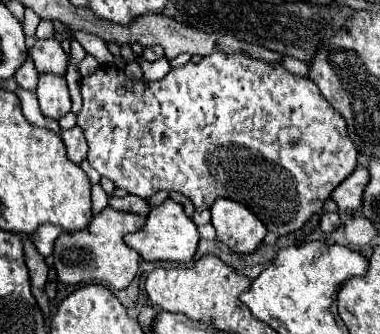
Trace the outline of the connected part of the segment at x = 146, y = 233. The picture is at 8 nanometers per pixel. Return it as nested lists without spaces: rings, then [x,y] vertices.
[[[168,198],[166,202],[162,202],[160,206],[152,208],[148,218],[146,218],[146,226],[134,234],[126,234],[126,244],[130,248],[134,248],[144,260],[174,260],[174,262],[190,262],[198,250],[198,242],[200,242],[200,234],[198,234],[198,226],[194,224],[192,218],[186,216],[182,204],[174,202],[172,198]]]

